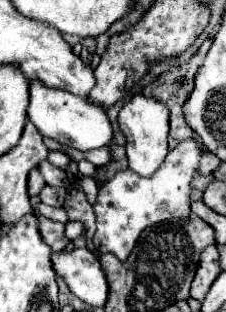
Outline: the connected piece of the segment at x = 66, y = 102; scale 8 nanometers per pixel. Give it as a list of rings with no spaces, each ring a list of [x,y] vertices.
[[[31,81],[29,89],[31,89],[31,101],[27,107],[27,115],[29,115],[29,121],[39,129],[43,137],[51,137],[79,151],[99,149],[113,141],[113,125],[105,109],[101,109],[99,105],[83,101],[81,97],[75,97],[61,89],[49,89],[39,81]]]

